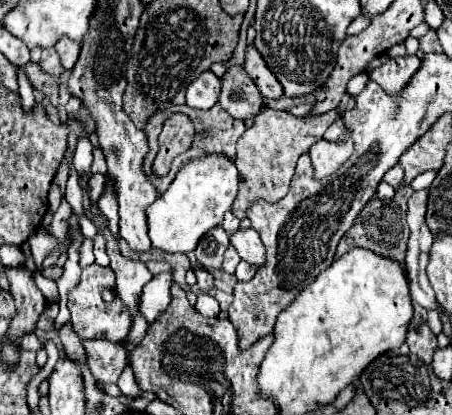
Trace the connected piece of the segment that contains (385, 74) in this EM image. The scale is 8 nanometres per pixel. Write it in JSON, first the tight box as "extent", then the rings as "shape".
{"extent":[369,55,421,97],"shape":[[[403,55],[403,57],[387,59],[387,63],[371,71],[369,77],[377,81],[387,95],[395,97],[407,87],[407,83],[411,81],[411,77],[417,73],[419,67],[421,67],[421,59],[417,55]]]}

